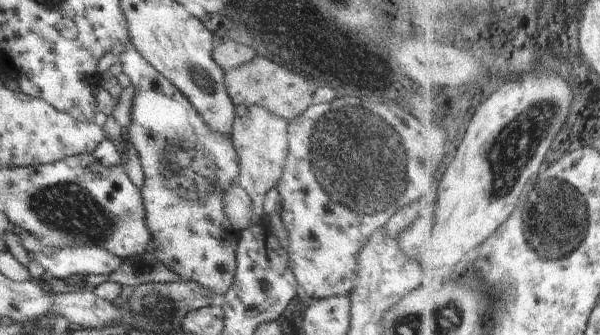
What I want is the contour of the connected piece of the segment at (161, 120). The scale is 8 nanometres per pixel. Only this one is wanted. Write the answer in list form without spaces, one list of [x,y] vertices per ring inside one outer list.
[[[129,44],[117,58],[118,62],[121,62],[123,71],[129,80],[131,85],[135,87],[135,94],[132,98],[131,107],[131,122],[124,130],[124,141],[129,142],[133,148],[138,152],[138,157],[144,172],[144,183],[140,188],[142,190],[142,199],[145,209],[145,224],[148,226],[151,233],[151,254],[161,261],[167,268],[171,268],[173,272],[177,272],[181,281],[189,282],[195,281],[200,285],[209,287],[214,294],[225,294],[229,288],[231,288],[235,273],[236,273],[236,254],[241,238],[240,231],[237,230],[227,218],[224,211],[224,202],[222,199],[223,191],[226,190],[227,184],[224,183],[225,177],[230,178],[229,182],[237,182],[240,175],[240,162],[238,154],[236,153],[232,138],[229,135],[223,136],[221,133],[214,133],[213,129],[206,124],[204,118],[194,109],[194,106],[187,100],[187,97],[174,85],[169,82],[168,78],[165,78],[158,70],[155,70],[153,66],[149,64],[142,56],[137,52],[137,49]]]

